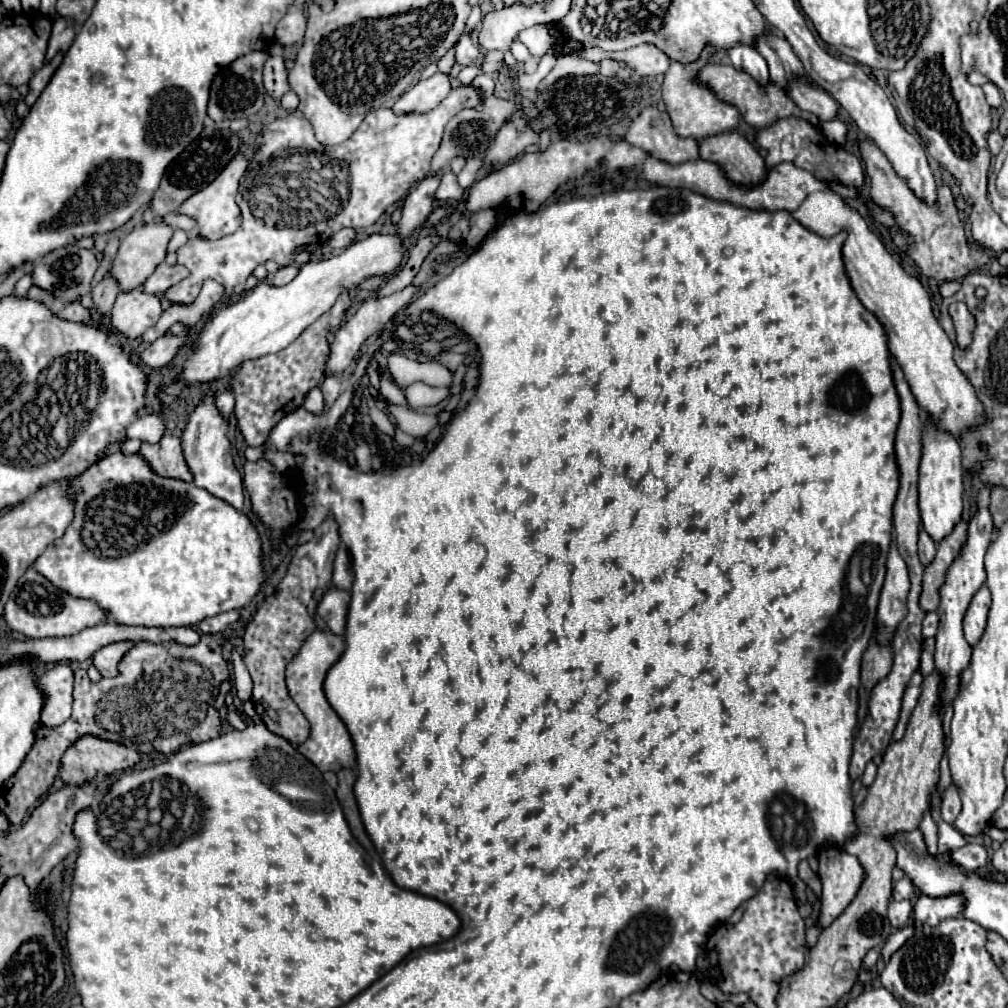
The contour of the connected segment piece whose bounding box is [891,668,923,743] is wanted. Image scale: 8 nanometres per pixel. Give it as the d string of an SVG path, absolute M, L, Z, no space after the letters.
M918 668L912 676L911 681L909 682L909 685L907 686L907 689L905 690L905 693L903 695L900 718L893 732L891 743L893 741L899 741L900 739L902 739L907 723L909 721L909 717L913 709L915 708L915 705L917 704L919 695L921 694L922 681L923 677L921 675L920 669Z

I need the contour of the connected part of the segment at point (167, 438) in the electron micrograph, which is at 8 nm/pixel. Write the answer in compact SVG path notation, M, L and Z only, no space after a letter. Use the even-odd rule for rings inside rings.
M165 433L157 445L145 445L143 443L139 453L149 463L153 473L157 473L159 477L181 479L187 483L193 481L193 475L189 473L189 467L185 465L185 459L183 459L181 441L175 435Z

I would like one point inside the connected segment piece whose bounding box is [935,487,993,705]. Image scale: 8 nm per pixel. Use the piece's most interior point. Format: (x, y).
(966, 574)

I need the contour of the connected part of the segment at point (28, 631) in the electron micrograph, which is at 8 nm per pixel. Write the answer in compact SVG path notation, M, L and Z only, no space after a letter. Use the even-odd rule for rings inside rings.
M29 567L25 571L25 575L21 577L21 581L17 583L17 587L13 589L13 593L5 605L3 617L5 617L5 623L11 631L17 631L25 637L67 637L67 635L79 633L81 629L89 627L89 625L97 625L97 623L105 621L107 613L91 599L69 597L69 593L57 589L51 581L47 581L33 567ZM41 601L49 603L47 615L43 615L39 611Z

